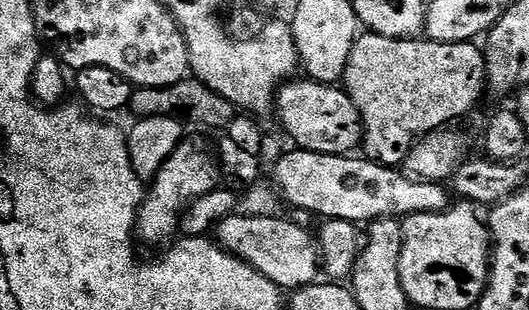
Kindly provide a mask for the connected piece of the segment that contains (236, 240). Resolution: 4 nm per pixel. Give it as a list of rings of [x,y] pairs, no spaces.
[[[233,213],[221,220],[214,235],[221,247],[249,263],[262,277],[281,289],[311,287],[322,271],[318,239],[304,227],[276,215]]]

